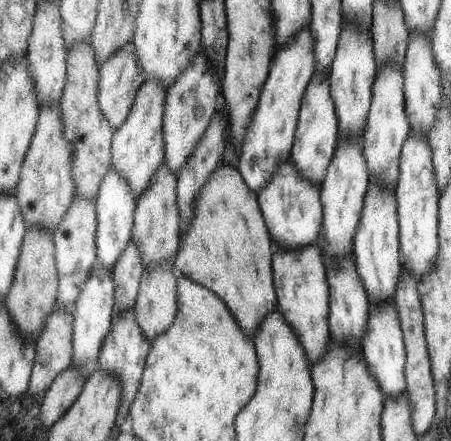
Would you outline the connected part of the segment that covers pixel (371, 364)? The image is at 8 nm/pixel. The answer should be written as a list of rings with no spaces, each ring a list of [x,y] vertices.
[[[382,302],[373,305],[368,326],[370,326],[370,330],[366,330],[362,340],[360,340],[360,348],[364,354],[364,360],[368,364],[368,370],[372,372],[376,382],[380,384],[380,390],[384,392],[386,399],[399,398],[406,389],[405,347],[399,317],[394,310],[394,302]]]

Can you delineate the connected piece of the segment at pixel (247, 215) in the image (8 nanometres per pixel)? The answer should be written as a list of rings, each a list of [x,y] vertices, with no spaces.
[[[225,160],[208,176],[208,181],[197,191],[193,216],[187,230],[182,231],[182,242],[179,253],[172,264],[188,279],[192,279],[201,286],[220,294],[224,302],[228,302],[228,310],[240,318],[240,326],[248,336],[254,336],[258,324],[264,316],[276,306],[274,296],[275,276],[272,259],[272,240],[268,236],[267,224],[264,224],[262,208],[259,206],[258,194],[247,186],[246,180],[240,175],[236,166]]]

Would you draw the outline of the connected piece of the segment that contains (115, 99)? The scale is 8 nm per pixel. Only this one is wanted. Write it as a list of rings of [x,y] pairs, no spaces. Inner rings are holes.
[[[133,42],[126,44],[100,68],[99,110],[114,129],[128,119],[145,80]]]

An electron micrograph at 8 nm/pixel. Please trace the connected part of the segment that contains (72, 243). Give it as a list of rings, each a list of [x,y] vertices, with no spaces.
[[[76,198],[51,240],[55,244],[55,268],[59,276],[58,307],[72,316],[80,292],[84,290],[86,282],[89,282],[98,263],[98,248],[95,246],[98,240],[98,216],[94,201]]]

